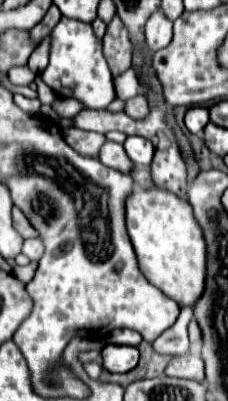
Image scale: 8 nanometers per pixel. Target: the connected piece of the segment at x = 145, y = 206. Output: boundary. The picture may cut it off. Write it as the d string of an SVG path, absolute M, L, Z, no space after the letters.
M134 188L126 198L126 230L142 274L180 306L192 306L204 290L206 244L190 204L162 188Z

